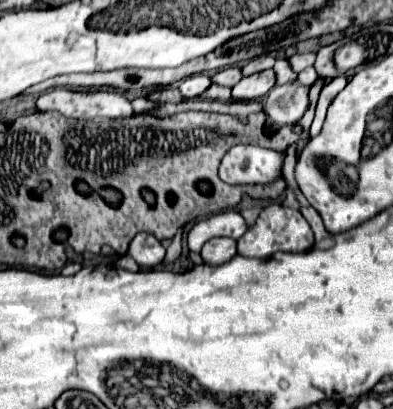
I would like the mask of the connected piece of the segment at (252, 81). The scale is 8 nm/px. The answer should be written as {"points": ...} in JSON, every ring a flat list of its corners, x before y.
{"points":[[272,68,256,72,252,76,244,76,232,88,232,98,234,100,256,100,256,98,262,98,274,84,276,84,276,74]]}

